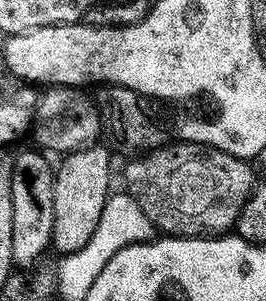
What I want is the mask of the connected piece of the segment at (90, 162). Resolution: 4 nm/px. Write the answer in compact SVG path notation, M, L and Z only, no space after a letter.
M90 146L87 148L78 148L77 151L68 153L65 160L56 169L53 181L55 182L55 222L53 223L53 243L54 249L58 248L58 253L66 254L79 251L91 239L91 234L99 223L100 215L103 213L104 204L108 202L111 195L109 188L109 152L108 147L97 148Z

